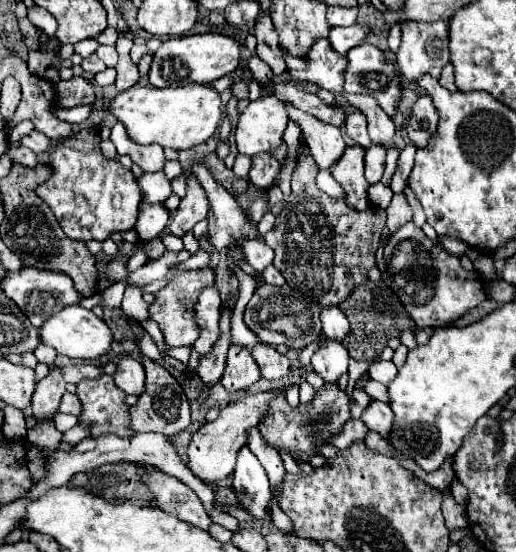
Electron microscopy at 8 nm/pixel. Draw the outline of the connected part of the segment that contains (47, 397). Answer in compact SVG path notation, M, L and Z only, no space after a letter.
M51 368L51 372L37 382L33 400L31 400L31 410L37 420L51 418L65 394L65 380L61 378L61 372L57 368Z

